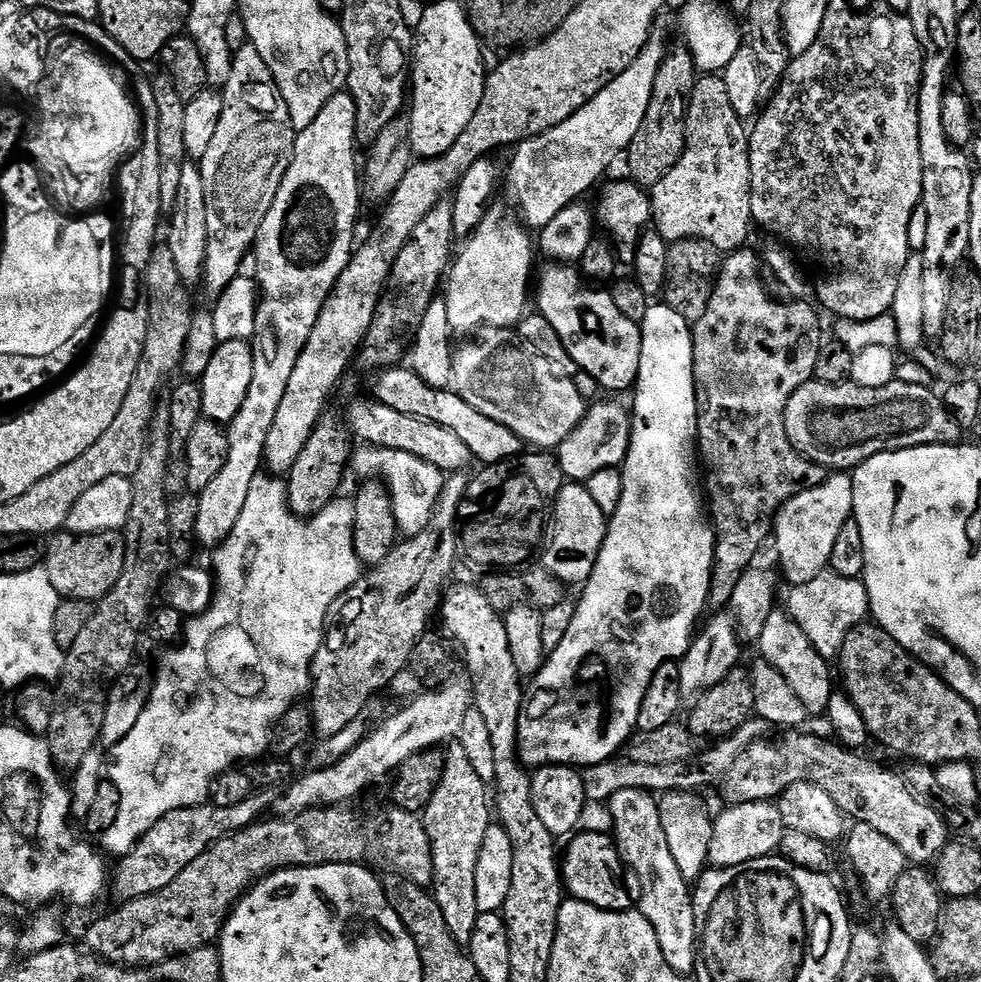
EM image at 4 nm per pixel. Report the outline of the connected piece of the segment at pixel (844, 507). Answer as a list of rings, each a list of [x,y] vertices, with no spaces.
[[[832,474],[825,479],[822,486],[798,494],[777,512],[774,521],[774,544],[776,540],[776,552],[780,555],[779,569],[783,579],[789,580],[789,585],[810,582],[829,567],[838,530],[842,530],[844,523],[853,519],[853,502],[851,475]]]

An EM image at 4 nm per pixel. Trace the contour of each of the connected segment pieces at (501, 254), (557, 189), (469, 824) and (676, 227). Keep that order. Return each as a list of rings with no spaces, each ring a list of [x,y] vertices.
[[[498,204],[491,205],[484,214],[484,218],[472,235],[467,239],[467,244],[462,252],[457,253],[452,267],[446,278],[444,286],[444,299],[447,302],[447,313],[450,326],[455,335],[470,334],[485,328],[517,327],[524,319],[527,310],[526,300],[530,298],[528,284],[532,276],[534,264],[534,240],[531,233],[515,218],[510,218],[507,212]]]
[[[659,38],[649,40],[642,54],[625,70],[614,82],[610,82],[598,93],[593,100],[586,102],[582,110],[578,110],[562,126],[554,126],[554,130],[546,130],[541,136],[533,136],[530,140],[523,140],[515,145],[516,161],[512,164],[512,192],[516,195],[516,204],[520,207],[519,219],[529,229],[545,228],[566,206],[577,203],[584,195],[605,179],[604,171],[623,157],[632,144],[634,134],[642,126],[642,118],[646,118],[646,110],[650,106],[650,98],[654,90],[654,80],[664,61],[666,47]]]
[[[452,742],[443,749],[444,769],[440,775],[436,789],[427,808],[422,813],[426,830],[430,834],[430,846],[434,858],[434,878],[430,889],[438,902],[438,910],[442,910],[442,918],[446,918],[446,926],[450,926],[450,934],[461,946],[470,942],[470,934],[474,934],[474,922],[480,917],[478,910],[478,890],[474,886],[474,878],[478,874],[478,854],[482,854],[482,838],[486,838],[486,830],[493,827],[494,812],[490,807],[489,785],[478,778],[474,766],[470,766],[470,758],[466,750],[458,742]]]
[[[704,74],[699,77],[688,100],[688,115],[684,118],[684,153],[682,158],[650,190],[652,219],[655,231],[663,240],[704,240],[722,254],[731,254],[743,249],[748,240],[748,231],[754,228],[752,218],[752,183],[750,182],[750,154],[748,153],[749,129],[745,121],[734,114],[730,93],[726,90],[723,75]]]

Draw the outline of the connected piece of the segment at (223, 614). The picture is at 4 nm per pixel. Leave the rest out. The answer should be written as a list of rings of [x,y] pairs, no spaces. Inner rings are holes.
[[[258,475],[250,486],[250,498],[246,498],[246,506],[242,506],[242,514],[238,514],[238,522],[234,522],[234,530],[224,540],[223,544],[215,549],[212,564],[214,569],[215,596],[212,604],[199,616],[191,617],[184,625],[184,635],[182,643],[173,647],[154,667],[154,679],[152,681],[152,693],[148,699],[146,710],[138,718],[138,726],[126,734],[126,738],[121,744],[117,744],[114,749],[116,761],[107,769],[107,779],[118,790],[120,795],[120,805],[118,806],[118,818],[114,826],[110,826],[101,837],[98,844],[109,857],[119,858],[130,854],[132,847],[136,845],[143,836],[161,820],[170,810],[182,810],[190,806],[198,806],[209,799],[212,781],[217,780],[228,769],[237,767],[241,762],[252,762],[265,751],[269,751],[272,742],[272,733],[285,714],[292,708],[292,705],[301,699],[300,695],[309,691],[312,683],[312,663],[318,654],[320,645],[324,643],[326,635],[326,625],[329,623],[328,611],[337,607],[338,601],[348,595],[351,588],[355,588],[362,575],[362,565],[358,554],[354,550],[354,510],[351,499],[337,498],[332,501],[326,510],[322,510],[316,516],[301,518],[288,508],[288,489],[285,481],[280,478],[273,478],[271,475]]]

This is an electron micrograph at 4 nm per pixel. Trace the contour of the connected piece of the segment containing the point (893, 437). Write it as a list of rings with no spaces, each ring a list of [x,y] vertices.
[[[813,378],[795,392],[786,406],[786,438],[790,438],[790,446],[794,446],[798,454],[826,470],[854,470],[862,462],[874,458],[874,454],[883,452],[897,452],[931,444],[961,443],[962,429],[958,422],[954,422],[954,418],[950,418],[950,410],[946,410],[943,399],[934,393],[932,388],[910,385],[898,379],[886,386],[871,388],[851,382],[823,384]]]

